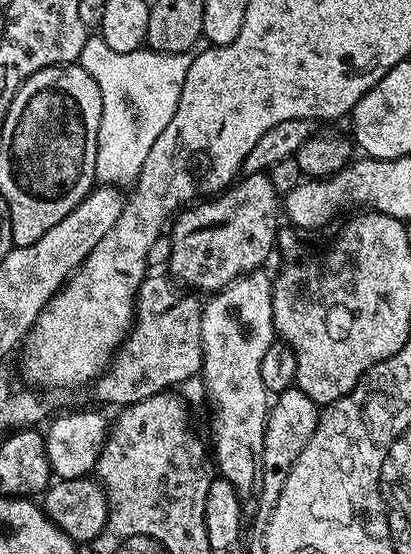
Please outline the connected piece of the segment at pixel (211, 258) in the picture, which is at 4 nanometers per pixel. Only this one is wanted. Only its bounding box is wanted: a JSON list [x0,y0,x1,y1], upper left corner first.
[169,173,280,292]

